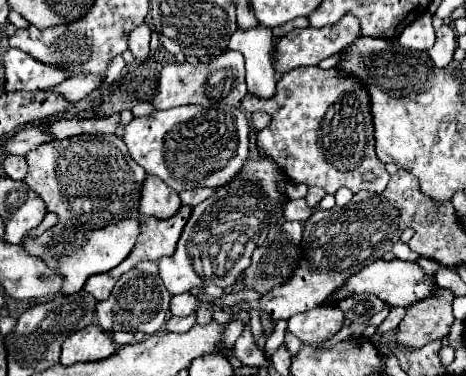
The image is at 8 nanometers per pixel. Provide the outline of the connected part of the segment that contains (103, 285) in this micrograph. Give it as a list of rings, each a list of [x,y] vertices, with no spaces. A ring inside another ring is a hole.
[[[103,273],[103,275],[93,275],[87,279],[85,283],[85,291],[91,293],[97,301],[103,301],[103,299],[109,299],[111,295],[111,289],[115,285],[115,277],[113,273]]]

